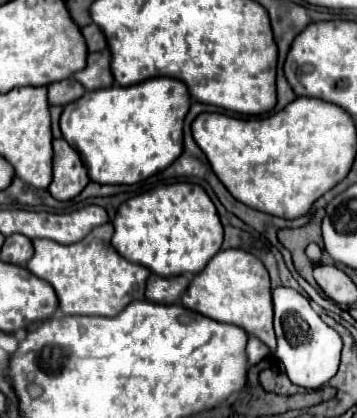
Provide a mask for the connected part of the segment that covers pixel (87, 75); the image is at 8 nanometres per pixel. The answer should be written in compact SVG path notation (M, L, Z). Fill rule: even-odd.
M109 50L93 52L87 58L87 68L77 72L75 80L79 80L87 90L99 90L113 86L113 74L111 74L111 56Z

